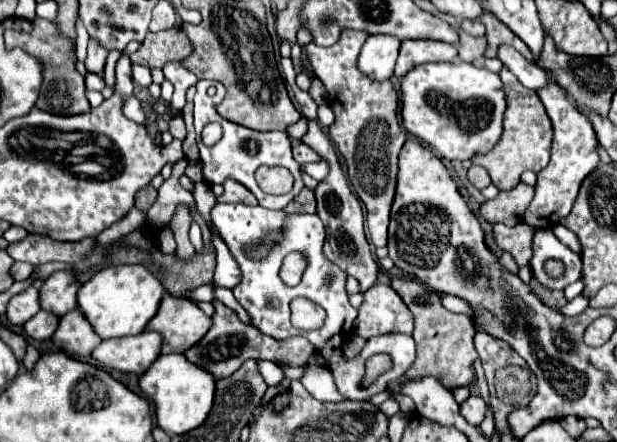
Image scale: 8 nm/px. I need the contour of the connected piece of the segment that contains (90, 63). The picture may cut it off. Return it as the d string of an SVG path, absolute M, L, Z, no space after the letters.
M90 40L88 58L86 58L86 70L102 76L104 74L104 64L106 64L106 50Z

